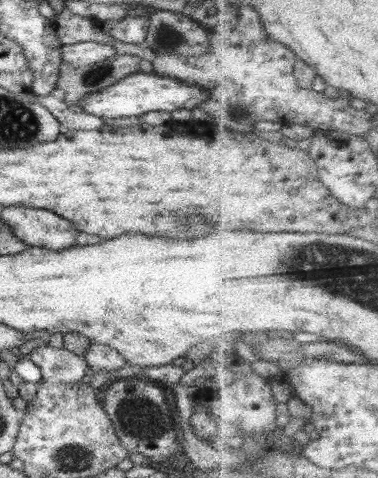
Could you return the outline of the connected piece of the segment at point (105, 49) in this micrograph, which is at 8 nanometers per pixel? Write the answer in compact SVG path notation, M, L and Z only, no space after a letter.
M80 42L79 44L61 46L62 60L76 68L114 58L116 54L119 53L111 44L98 42Z

